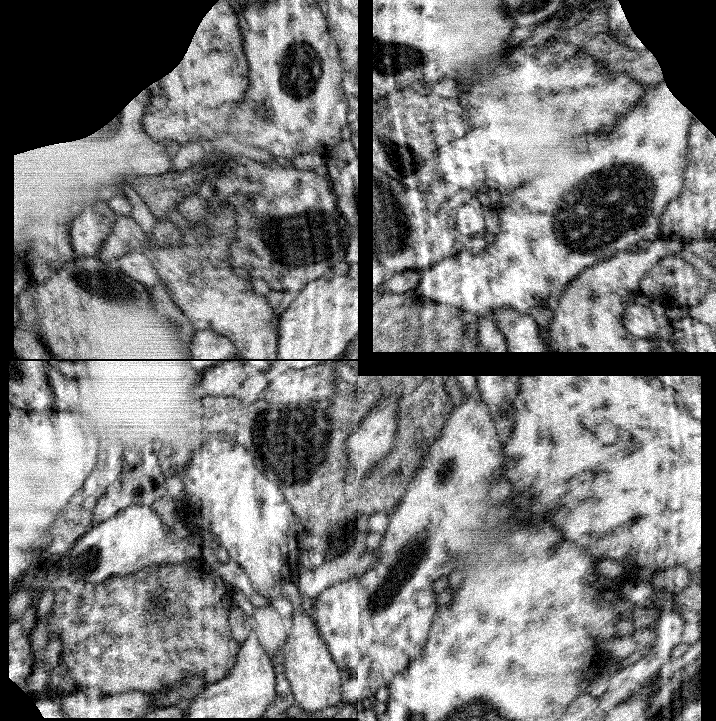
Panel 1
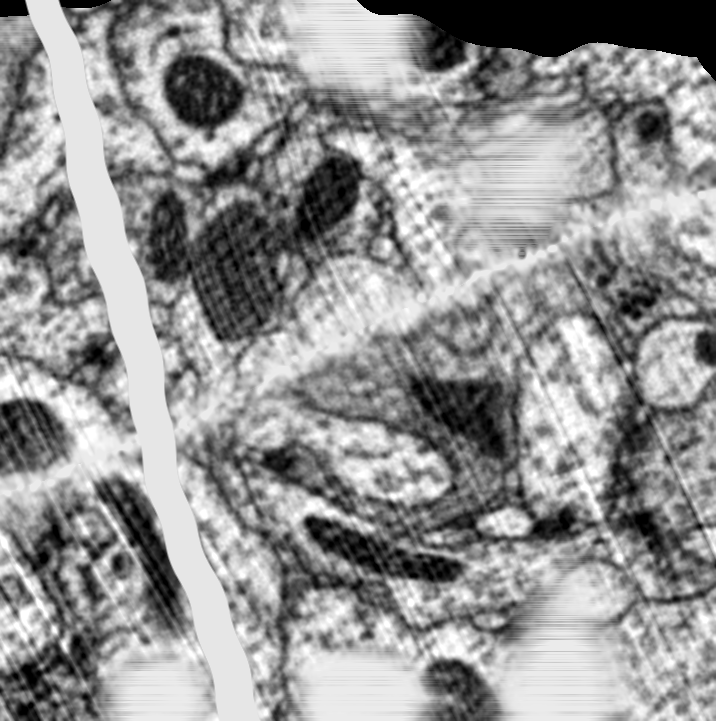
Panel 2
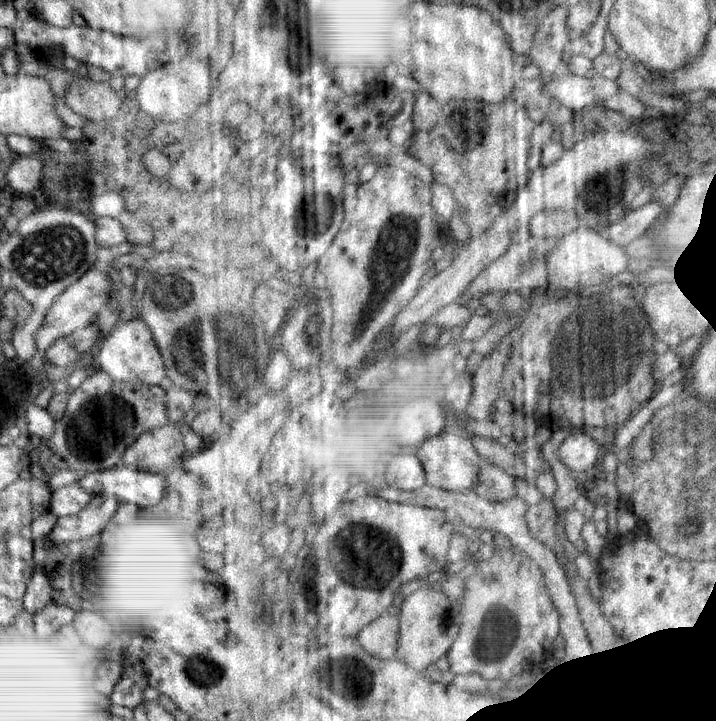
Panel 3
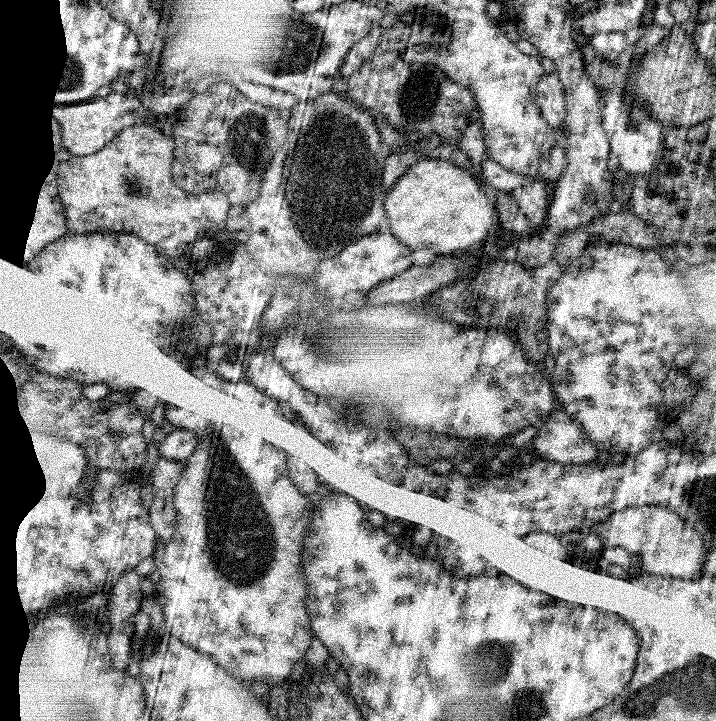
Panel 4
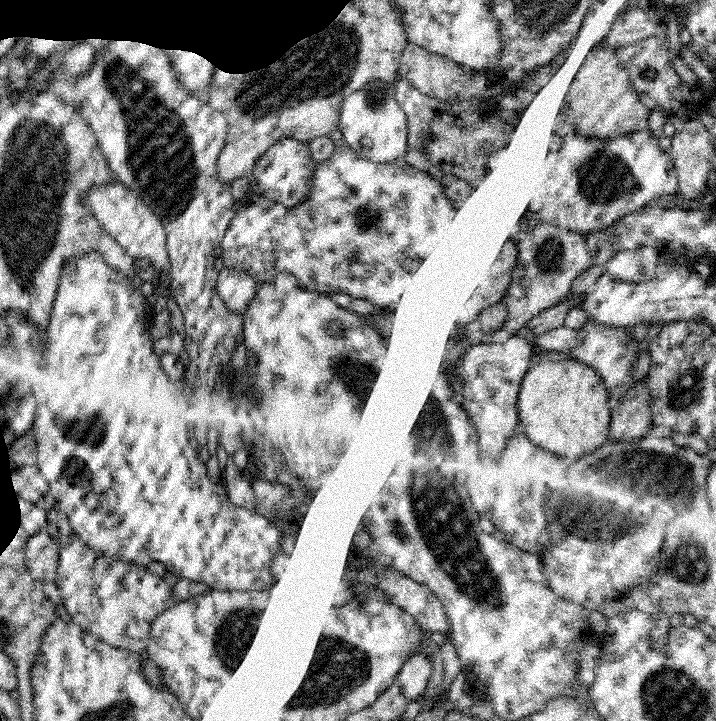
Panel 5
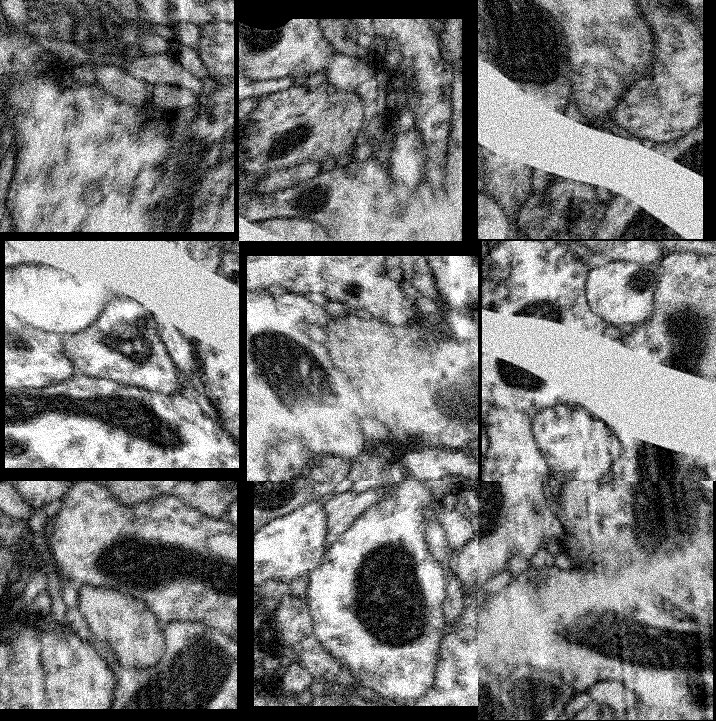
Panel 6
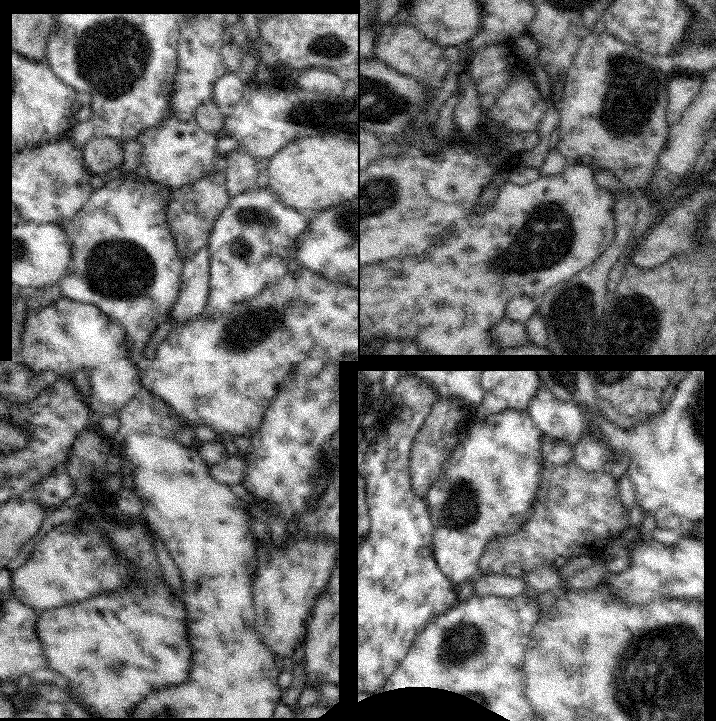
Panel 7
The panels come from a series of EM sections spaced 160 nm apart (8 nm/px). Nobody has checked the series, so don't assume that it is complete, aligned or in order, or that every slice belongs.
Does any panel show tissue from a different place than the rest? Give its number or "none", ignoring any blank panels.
3

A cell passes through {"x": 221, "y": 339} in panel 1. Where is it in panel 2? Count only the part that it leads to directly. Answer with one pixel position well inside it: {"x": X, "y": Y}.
{"x": 477, "y": 249}

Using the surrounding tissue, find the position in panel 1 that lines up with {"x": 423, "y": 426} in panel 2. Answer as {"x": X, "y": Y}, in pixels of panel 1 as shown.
{"x": 335, "y": 410}

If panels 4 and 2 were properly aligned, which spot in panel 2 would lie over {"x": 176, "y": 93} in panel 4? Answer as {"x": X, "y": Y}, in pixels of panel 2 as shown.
{"x": 58, "y": 182}

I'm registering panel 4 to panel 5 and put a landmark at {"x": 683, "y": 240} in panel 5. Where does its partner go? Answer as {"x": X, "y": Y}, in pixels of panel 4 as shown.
{"x": 557, "y": 45}

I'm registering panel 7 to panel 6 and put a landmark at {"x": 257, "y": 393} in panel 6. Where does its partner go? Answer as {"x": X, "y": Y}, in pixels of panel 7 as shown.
{"x": 166, "y": 89}

